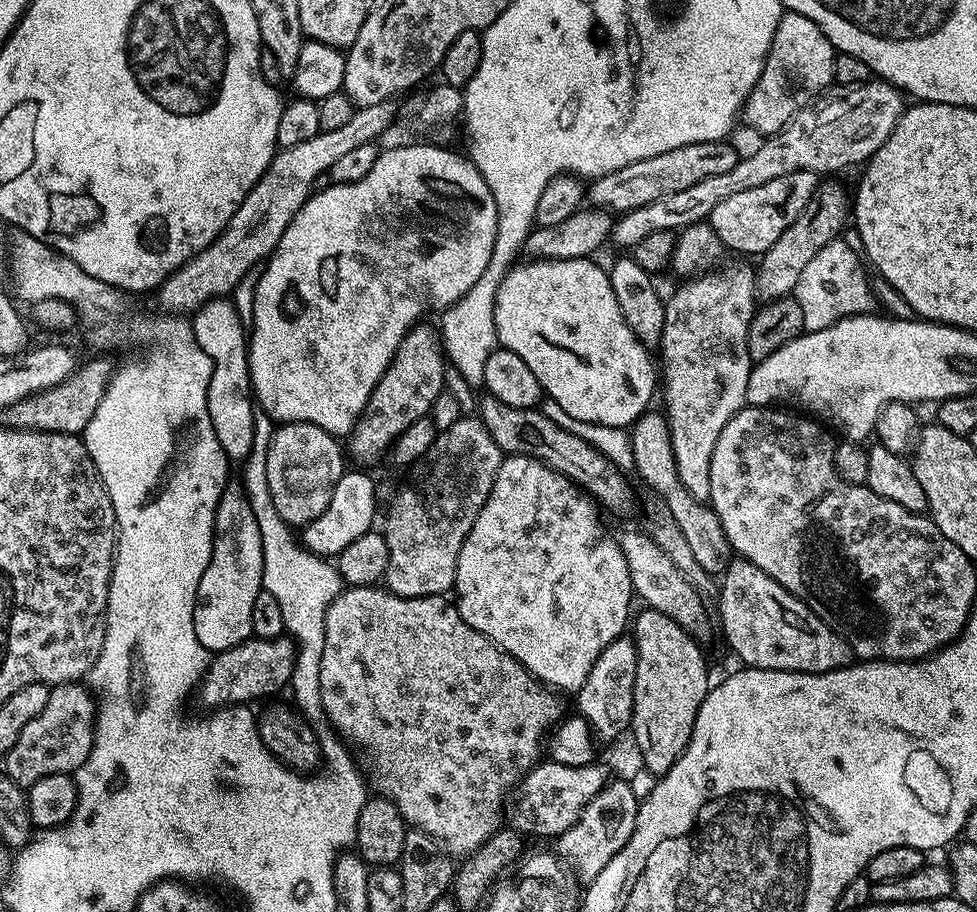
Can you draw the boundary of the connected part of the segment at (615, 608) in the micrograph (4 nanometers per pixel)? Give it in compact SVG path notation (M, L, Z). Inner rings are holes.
M505 455L504 461L498 466L498 478L494 478L494 486L490 490L490 498L486 498L486 506L474 518L474 526L470 526L470 534L466 534L466 542L462 542L462 554L458 554L458 570L454 585L455 606L462 618L474 630L490 638L502 649L512 655L529 674L536 677L542 684L561 693L579 693L581 686L590 674L592 664L619 636L625 635L630 624L628 607L634 601L630 570L626 566L626 558L622 554L619 543L604 533L600 525L600 516L596 513L597 505L572 480L567 480L560 472L547 468L540 460L532 456Z

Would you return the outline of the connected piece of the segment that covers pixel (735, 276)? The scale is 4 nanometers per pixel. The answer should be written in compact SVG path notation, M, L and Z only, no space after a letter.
M732 264L729 268L708 270L685 279L681 283L684 285L672 297L667 297L664 306L664 325L658 345L658 360L662 365L662 396L664 392L662 408L672 435L678 478L694 498L703 502L708 500L710 494L710 458L714 454L718 434L722 434L726 422L730 422L730 418L734 418L734 414L741 412L748 404L746 382L750 382L754 363L748 353L748 327L752 313L758 307L756 274L753 265L748 264Z

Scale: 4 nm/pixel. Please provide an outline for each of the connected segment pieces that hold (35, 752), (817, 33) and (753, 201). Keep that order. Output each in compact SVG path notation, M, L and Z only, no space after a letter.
M83 683L55 685L48 693L42 714L30 721L22 730L18 742L3 753L3 775L9 776L19 788L27 790L38 782L38 778L46 778L46 774L75 773L86 762L92 749L97 711L97 697Z
M785 11L778 22L778 30L774 30L774 42L768 51L768 57L764 60L764 69L753 86L752 92L746 98L742 120L749 124L756 132L761 132L761 137L767 138L783 131L795 118L796 112L815 100L825 89L833 83L834 62L838 53L832 44L822 34L822 30L810 18L806 18L797 12Z
M810 170L785 174L780 178L772 178L762 186L751 187L746 190L738 190L738 194L730 194L723 202L718 202L714 210L708 215L707 223L712 225L714 234L724 244L725 249L736 252L745 252L753 258L759 257L806 210L808 203L812 201L812 195L816 192L818 176Z

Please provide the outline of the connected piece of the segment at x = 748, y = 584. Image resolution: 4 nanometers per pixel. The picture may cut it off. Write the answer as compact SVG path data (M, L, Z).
M736 558L720 581L720 624L741 665L787 672L829 672L853 663L847 639L822 622L790 590L774 582L766 570L758 570L749 560Z

